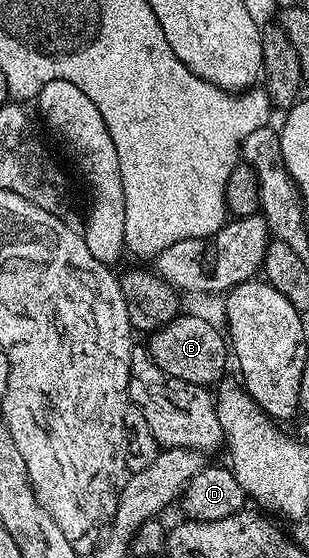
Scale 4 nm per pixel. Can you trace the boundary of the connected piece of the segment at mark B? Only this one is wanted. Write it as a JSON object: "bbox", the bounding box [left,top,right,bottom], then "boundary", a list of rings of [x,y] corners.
{"bbox":[150,314,229,385],"boundary":[[[180,314],[173,322],[150,333],[151,360],[166,376],[172,376],[190,384],[218,385],[227,372],[225,371],[227,360],[229,364],[229,344],[224,333],[220,329],[219,332],[203,316]]]}

